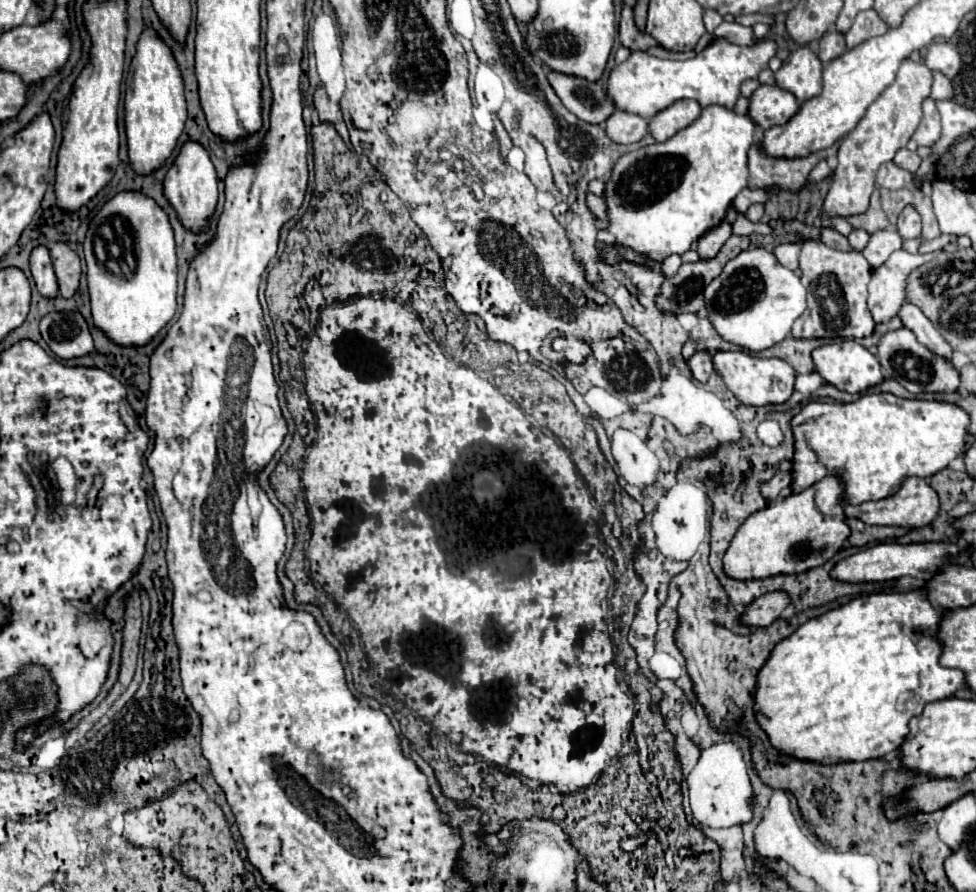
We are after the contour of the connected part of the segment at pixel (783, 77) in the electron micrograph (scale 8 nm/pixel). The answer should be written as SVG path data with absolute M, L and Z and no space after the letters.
M800 46L798 50L790 52L774 78L780 88L792 92L802 104L818 96L822 90L822 62L808 46Z

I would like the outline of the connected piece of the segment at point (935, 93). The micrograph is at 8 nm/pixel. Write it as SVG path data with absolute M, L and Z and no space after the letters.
M934 72L934 86L932 86L932 94L930 94L932 100L950 100L952 98L952 84L950 80L940 74L940 72Z

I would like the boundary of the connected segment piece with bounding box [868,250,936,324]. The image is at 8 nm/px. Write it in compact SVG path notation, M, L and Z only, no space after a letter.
M896 250L880 268L872 272L872 280L868 286L868 310L872 312L876 324L886 324L896 316L906 296L908 274L916 266L928 262L932 256L936 256L936 252L922 256L910 254L906 250Z

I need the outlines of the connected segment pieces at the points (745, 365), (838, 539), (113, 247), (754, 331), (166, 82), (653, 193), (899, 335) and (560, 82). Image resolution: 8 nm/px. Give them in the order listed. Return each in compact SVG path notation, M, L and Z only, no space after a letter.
M716 352L714 366L724 378L728 390L746 406L768 406L782 404L794 392L796 370L780 358L756 358L746 352Z
M826 476L800 494L790 494L748 516L724 554L726 576L734 580L762 580L778 574L800 574L826 564L850 536L842 512L842 496L844 486L840 478Z
M122 190L90 220L84 240L92 318L120 346L148 344L176 314L176 244L168 214L150 196Z
M752 248L732 258L704 290L708 320L718 336L744 350L760 352L782 342L794 320L806 310L806 288L800 278L782 266L776 256L764 248Z
M144 28L136 44L136 56L126 76L126 136L130 166L136 174L158 170L172 154L186 122L184 82L172 48L154 28Z
M722 106L702 108L700 116L666 142L656 142L628 152L616 160L610 178L604 184L604 202L608 206L606 230L616 236L616 246L630 248L662 264L670 254L684 254L692 242L708 230L720 226L726 210L740 190L748 184L748 148L754 142L756 124L748 116L738 116Z
M900 328L888 332L880 346L878 346L878 360L884 368L884 376L900 382L908 392L922 394L922 392L956 392L960 386L958 370L946 362L944 358L932 354L926 346L922 346L908 328Z
M548 72L548 80L564 106L584 122L604 124L604 120L614 112L614 104L608 100L606 90L596 82L558 72Z

